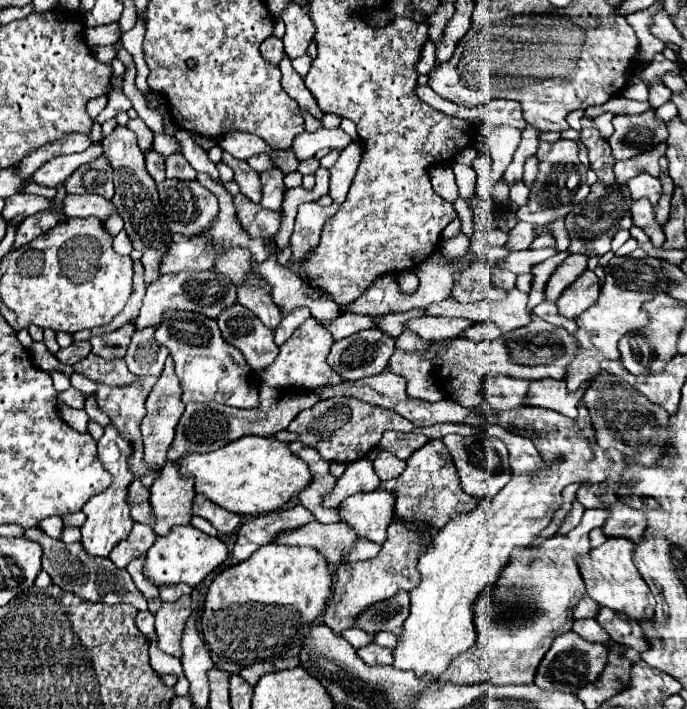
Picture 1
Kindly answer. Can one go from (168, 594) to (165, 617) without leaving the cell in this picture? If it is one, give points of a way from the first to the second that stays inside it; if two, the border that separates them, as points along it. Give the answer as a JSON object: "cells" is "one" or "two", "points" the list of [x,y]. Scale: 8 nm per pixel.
{"cells":"two","points":[[163,603],[172,603],[180,600],[182,596],[191,596]]}

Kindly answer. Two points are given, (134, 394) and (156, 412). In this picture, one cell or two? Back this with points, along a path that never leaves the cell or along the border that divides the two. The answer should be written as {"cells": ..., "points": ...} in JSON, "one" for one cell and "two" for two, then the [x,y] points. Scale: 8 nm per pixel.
{"cells":"two","points":[[158,378],[147,397],[145,403],[147,414],[140,428],[144,443],[145,463],[162,466]]}

